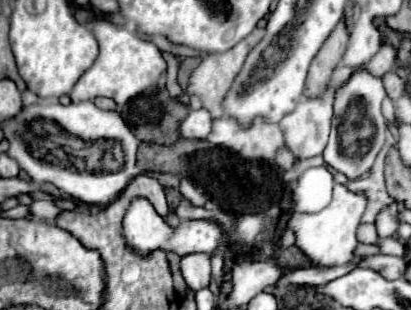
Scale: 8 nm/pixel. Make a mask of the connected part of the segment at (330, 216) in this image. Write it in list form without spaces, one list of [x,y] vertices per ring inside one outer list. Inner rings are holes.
[[[335,183],[335,191],[333,191],[333,201],[319,213],[293,213],[289,227],[295,231],[297,235],[297,247],[309,257],[309,261],[319,267],[335,267],[335,265],[343,265],[349,263],[353,259],[353,251],[357,247],[357,237],[355,231],[359,227],[361,215],[365,213],[367,207],[367,197],[365,193],[353,193],[349,191],[345,185]]]

